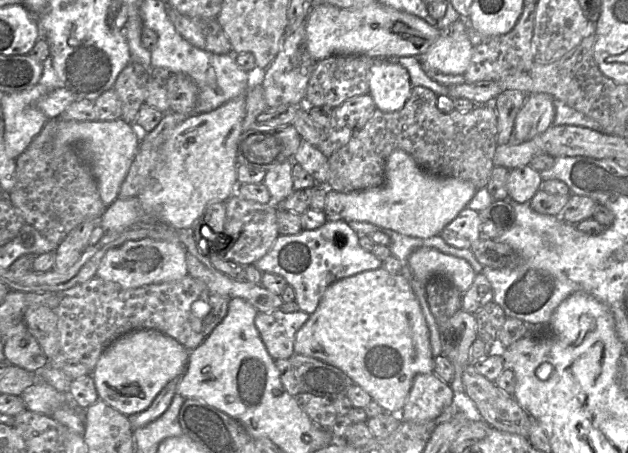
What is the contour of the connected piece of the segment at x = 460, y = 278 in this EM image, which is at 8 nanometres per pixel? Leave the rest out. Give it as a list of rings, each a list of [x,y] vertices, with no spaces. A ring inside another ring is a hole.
[[[420,247],[408,259],[414,276],[423,284],[434,278],[443,277],[450,281],[462,294],[473,284],[476,277],[471,264],[430,247]]]

